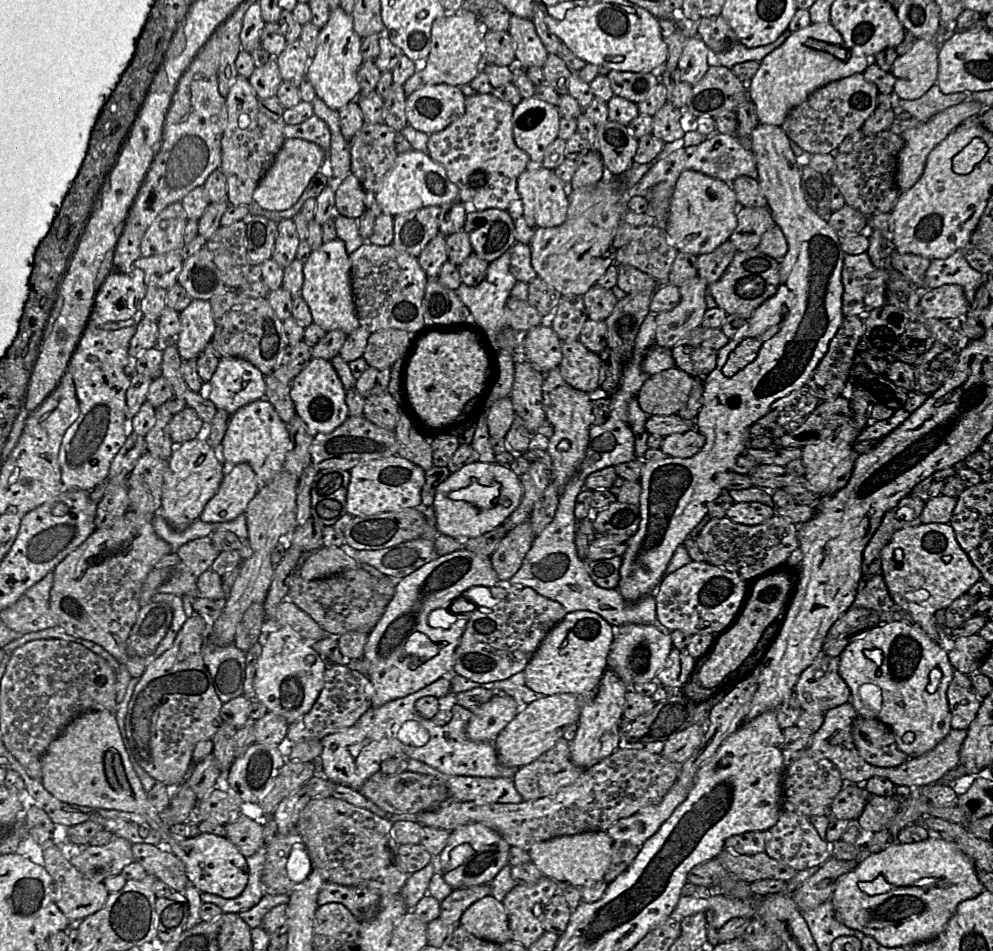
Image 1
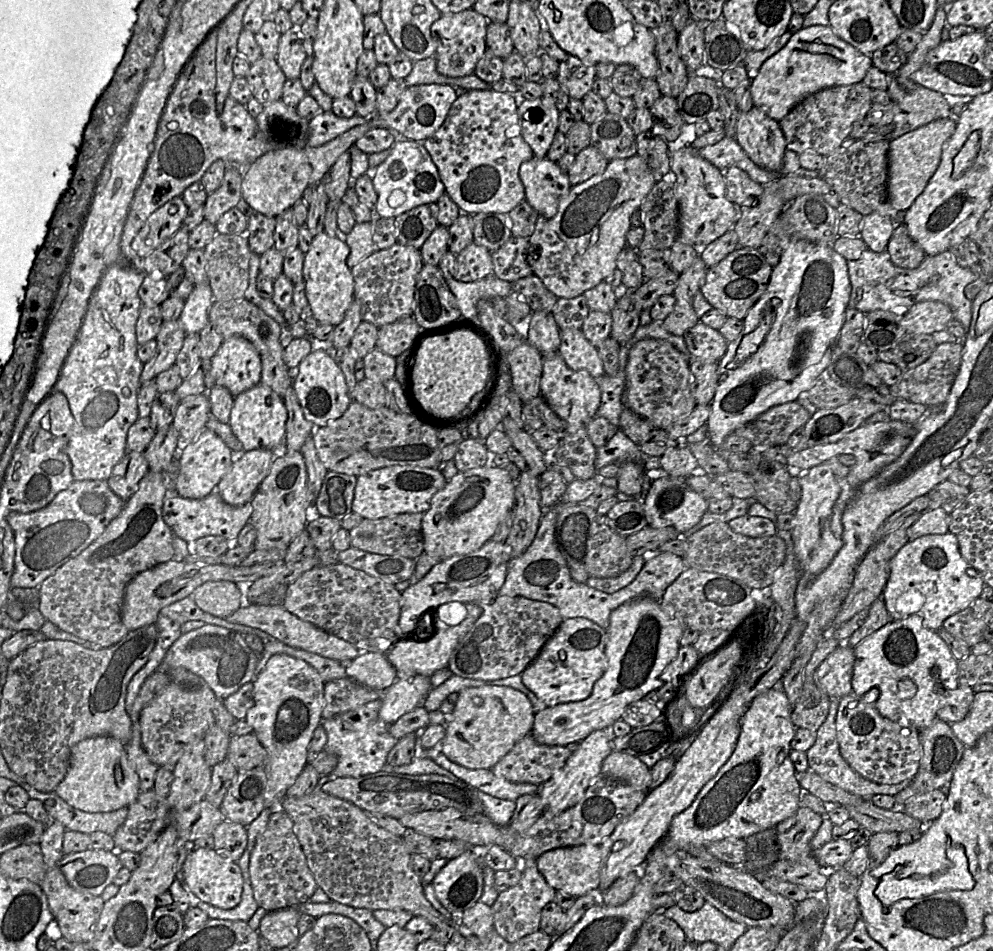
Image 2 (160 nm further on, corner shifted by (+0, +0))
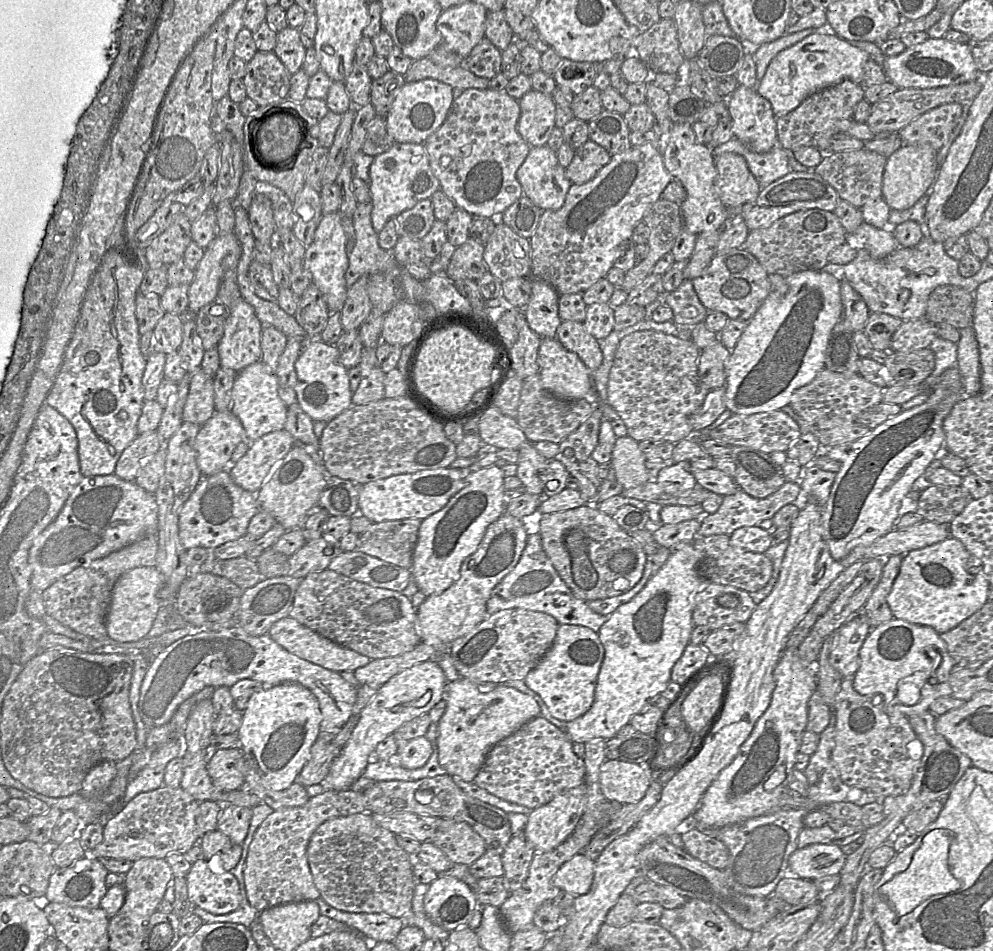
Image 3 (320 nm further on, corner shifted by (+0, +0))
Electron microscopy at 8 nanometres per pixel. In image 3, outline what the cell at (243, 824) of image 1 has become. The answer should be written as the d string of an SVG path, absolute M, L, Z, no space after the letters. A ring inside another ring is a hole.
M218 829L201 835L199 844L207 860L216 860L226 870L233 870L240 860L241 844L234 843Z

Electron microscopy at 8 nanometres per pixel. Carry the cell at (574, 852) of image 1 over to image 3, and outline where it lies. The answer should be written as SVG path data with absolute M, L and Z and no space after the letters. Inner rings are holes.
M578 853L559 868L552 883L574 896L587 894L594 879L594 864L584 853Z

